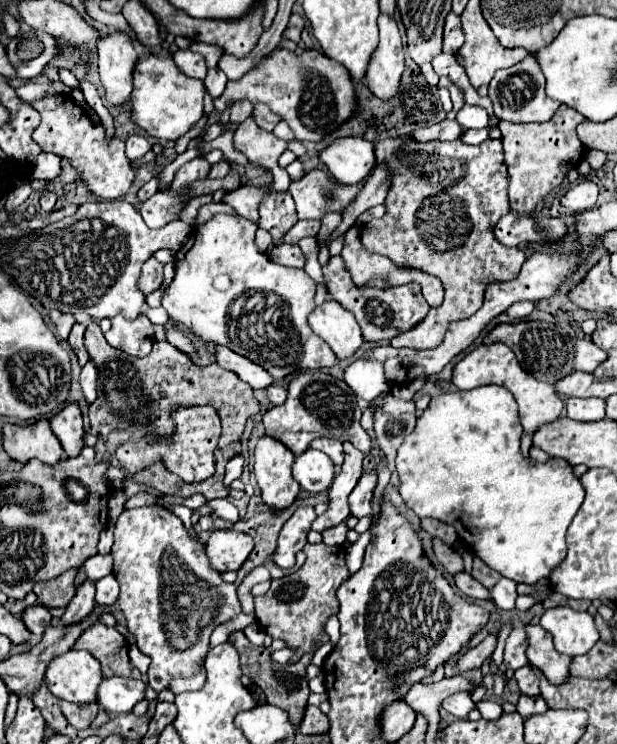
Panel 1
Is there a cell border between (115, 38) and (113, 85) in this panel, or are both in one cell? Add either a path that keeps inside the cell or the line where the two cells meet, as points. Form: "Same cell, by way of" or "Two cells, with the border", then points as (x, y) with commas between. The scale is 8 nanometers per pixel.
Same cell, by way of (111, 73)

